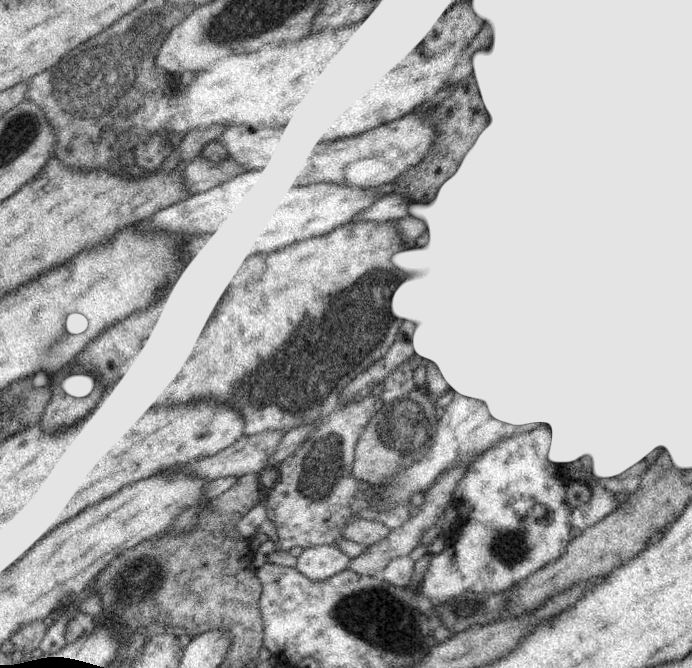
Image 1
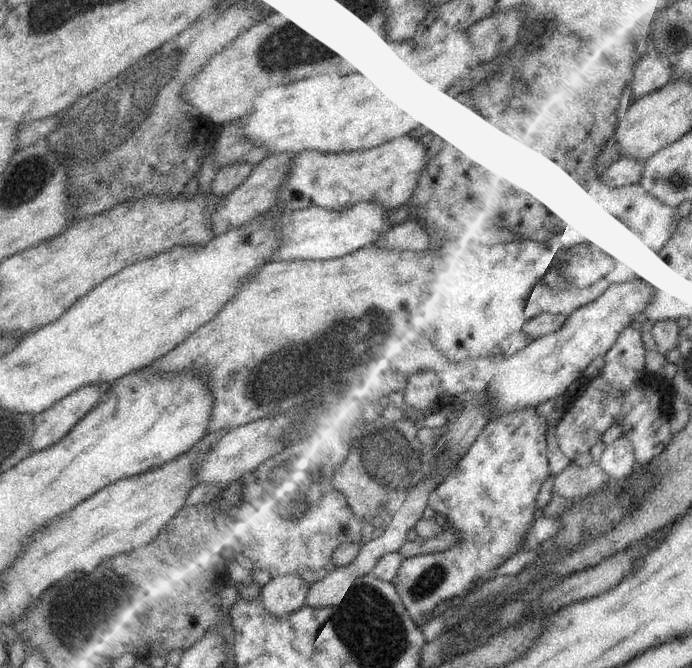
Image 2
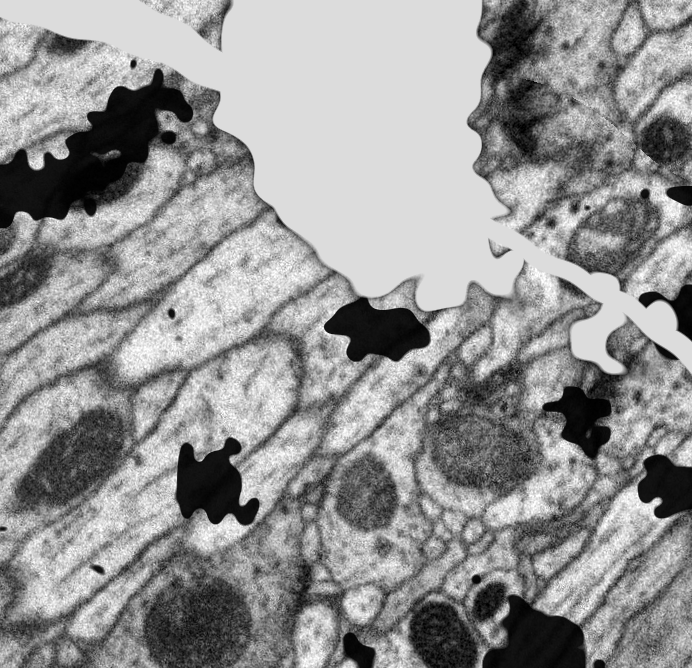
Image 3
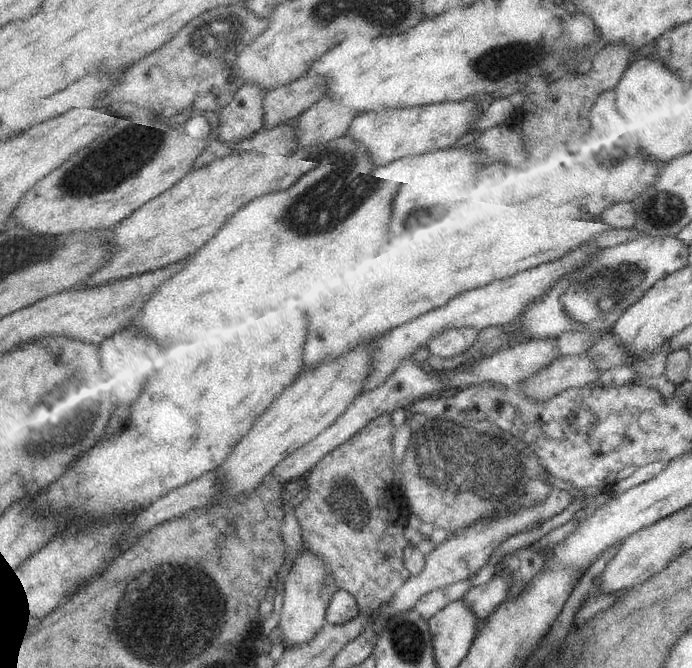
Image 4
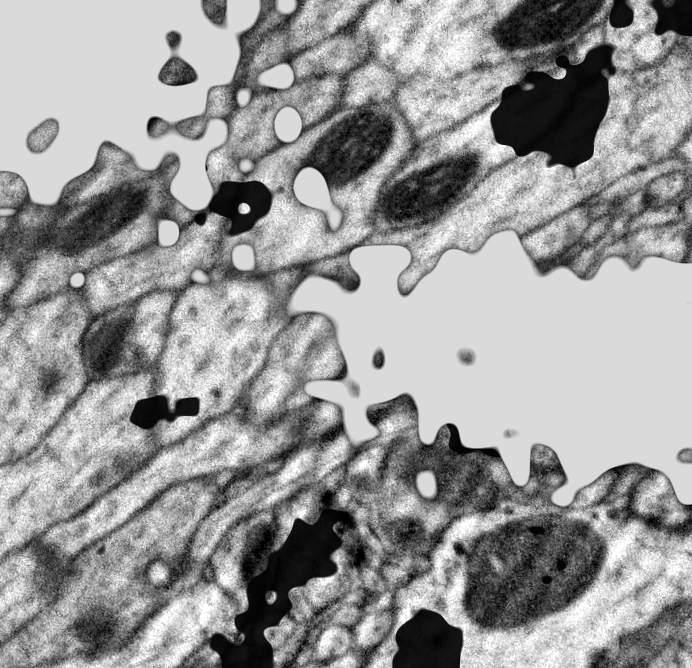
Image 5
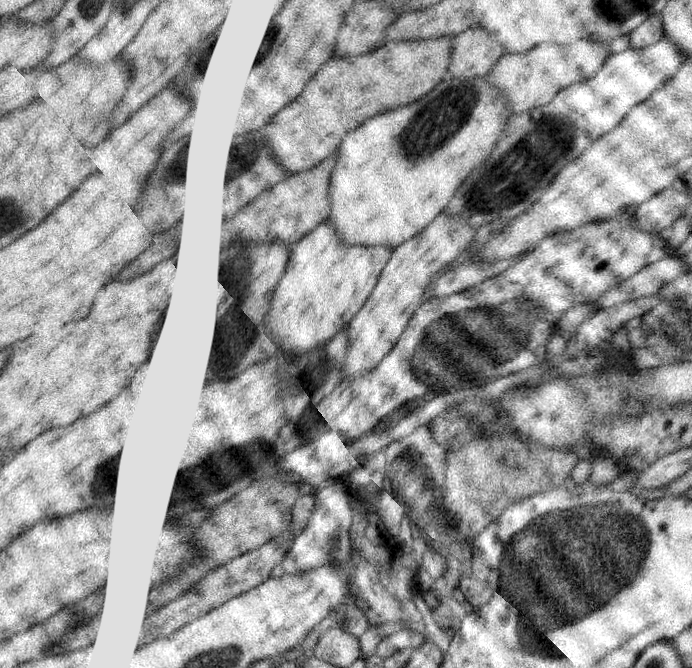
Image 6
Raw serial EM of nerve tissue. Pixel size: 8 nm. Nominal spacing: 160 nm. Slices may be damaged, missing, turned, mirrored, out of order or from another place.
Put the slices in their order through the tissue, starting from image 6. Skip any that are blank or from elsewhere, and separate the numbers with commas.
6, 5, 4, 3, 2, 1

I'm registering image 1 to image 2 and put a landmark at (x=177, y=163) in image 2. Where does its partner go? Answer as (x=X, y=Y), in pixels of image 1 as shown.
(x=174, y=118)

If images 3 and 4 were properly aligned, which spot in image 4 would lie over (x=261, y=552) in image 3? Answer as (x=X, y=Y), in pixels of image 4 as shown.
(x=234, y=542)

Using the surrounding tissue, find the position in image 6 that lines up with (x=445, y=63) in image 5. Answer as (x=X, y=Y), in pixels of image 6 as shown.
(x=506, y=51)

